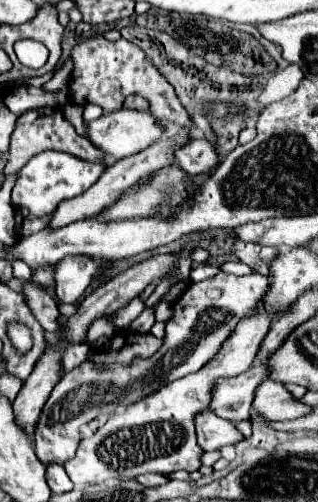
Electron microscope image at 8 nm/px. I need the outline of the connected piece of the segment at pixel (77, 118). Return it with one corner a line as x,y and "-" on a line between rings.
67,103
67,119
75,125
75,129
85,135
85,121
83,121
83,107

